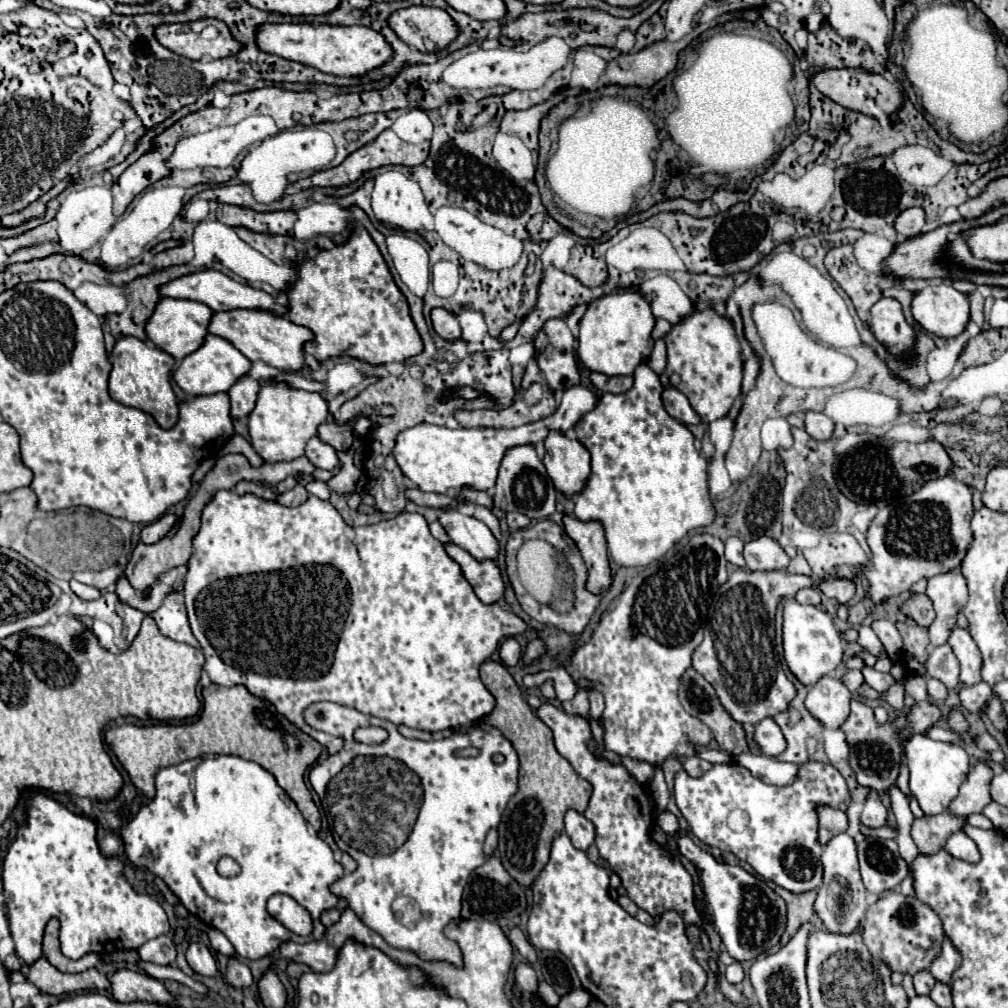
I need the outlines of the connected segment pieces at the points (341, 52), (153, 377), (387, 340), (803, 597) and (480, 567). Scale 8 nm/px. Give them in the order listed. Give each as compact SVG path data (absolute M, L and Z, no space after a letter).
M310 22L264 24L264 28L256 32L256 44L262 52L272 52L334 76L362 76L364 72L382 66L392 56L392 48L384 36L366 26L330 26Z
M124 336L116 342L110 362L112 362L112 372L108 380L110 396L124 406L132 406L152 414L162 428L172 428L178 420L178 404L170 386L170 372L176 364L174 358L150 342L136 340L134 336Z
M356 226L344 244L318 250L310 260L296 264L298 278L286 286L288 318L314 332L304 352L318 360L330 356L352 356L370 364L404 362L422 352L420 334L410 318L408 302L394 284L388 266L366 232Z
M802 588L796 592L796 600L800 604L820 604L820 594L814 588Z
M446 542L444 550L448 552L448 556L452 560L456 560L460 564L464 578L474 586L474 592L482 602L492 604L504 596L504 582L502 582L496 560L478 562L472 554L468 554L464 548L456 546L454 542Z

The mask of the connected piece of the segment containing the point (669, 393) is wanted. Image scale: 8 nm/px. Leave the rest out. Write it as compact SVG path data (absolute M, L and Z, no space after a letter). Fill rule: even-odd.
M670 386L670 388L664 388L662 400L664 400L666 412L668 412L672 418L676 418L678 422L682 422L682 424L686 424L686 426L690 426L690 424L700 424L700 422L702 422L700 416L696 416L696 412L692 410L688 398L686 398L682 392L678 392L676 388L672 388L672 386Z

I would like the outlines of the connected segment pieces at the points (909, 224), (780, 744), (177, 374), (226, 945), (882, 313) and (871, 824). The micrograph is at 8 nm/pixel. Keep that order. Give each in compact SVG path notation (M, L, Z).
M906 208L894 220L896 232L904 234L906 238L916 236L922 226L924 226L924 210L922 208Z
M766 718L754 726L754 742L760 746L764 756L778 756L786 748L786 740L772 718Z
M208 334L204 338L204 344L188 354L186 358L182 358L174 370L174 380L176 384L186 392L186 394L192 394L192 396L200 396L200 394L218 394L218 392L228 392L230 386L244 374L248 374L250 370L250 360L238 352L228 340L220 338L220 336L214 336L214 334Z
M210 928L210 930L208 930L208 938L210 938L210 946L212 946L218 954L224 954L224 956L228 956L228 958L236 956L234 946L230 944L230 940L228 940L220 930Z
M884 298L878 300L870 310L868 320L874 336L888 346L892 354L906 358L910 346L914 344L914 328L904 320L902 306L898 300Z
M868 798L862 810L862 824L868 828L880 828L886 822L888 810L880 802L880 798Z

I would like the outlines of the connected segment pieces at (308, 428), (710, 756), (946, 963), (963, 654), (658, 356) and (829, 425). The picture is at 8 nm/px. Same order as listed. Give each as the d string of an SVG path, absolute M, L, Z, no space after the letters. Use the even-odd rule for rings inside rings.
M266 380L260 386L254 410L248 416L248 430L254 450L266 462L294 460L304 454L306 442L318 434L318 426L328 418L328 404L318 392L292 388L280 380Z
M706 748L706 750L696 750L696 754L702 760L708 760L712 764L728 764L732 760L732 756L728 752L724 752L724 750L710 750L710 748Z
M944 936L944 944L940 950L940 956L932 962L930 972L936 980L940 982L950 982L952 972L960 966L960 952L956 952L956 946L952 944L952 940L948 940L948 936Z
M954 626L950 630L948 644L950 644L950 648L954 650L954 654L960 662L960 682L962 684L978 684L982 680L980 678L982 656L980 656L980 650L978 650L976 642L968 634L968 630L964 630L960 626Z
M656 340L654 350L652 350L652 356L650 356L650 360L648 360L648 366L650 366L656 374L664 374L666 356L664 356L664 342L662 342L662 340Z
M806 412L804 414L804 422L806 422L806 432L814 438L814 440L828 440L832 436L834 430L834 422L824 416L822 412Z

